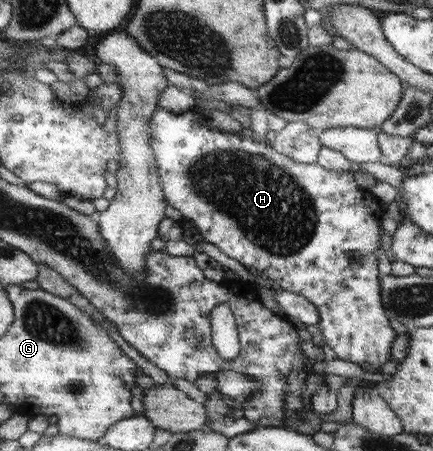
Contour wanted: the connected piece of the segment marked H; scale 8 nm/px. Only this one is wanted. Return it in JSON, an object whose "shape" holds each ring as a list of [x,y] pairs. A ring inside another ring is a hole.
{"shape":[[[158,107],[158,112],[152,118],[150,132],[153,135],[152,149],[156,155],[156,166],[159,167],[161,184],[164,188],[168,203],[181,212],[182,222],[188,220],[194,223],[196,230],[204,235],[208,243],[220,249],[224,254],[236,259],[245,267],[254,267],[262,271],[266,278],[272,279],[275,285],[293,291],[294,293],[307,297],[320,312],[319,326],[326,338],[326,343],[333,349],[337,357],[341,360],[352,362],[354,364],[371,364],[373,369],[377,369],[380,364],[390,360],[390,349],[394,339],[398,337],[394,327],[390,325],[390,317],[387,314],[387,308],[383,304],[383,289],[380,280],[380,271],[378,271],[378,251],[382,247],[382,221],[384,205],[378,202],[372,192],[360,188],[356,185],[354,171],[332,171],[320,166],[318,163],[313,165],[304,165],[296,160],[282,155],[271,145],[258,143],[247,139],[241,134],[232,132],[217,131],[202,119],[198,110],[191,110],[186,114],[174,114],[166,109]]]}

